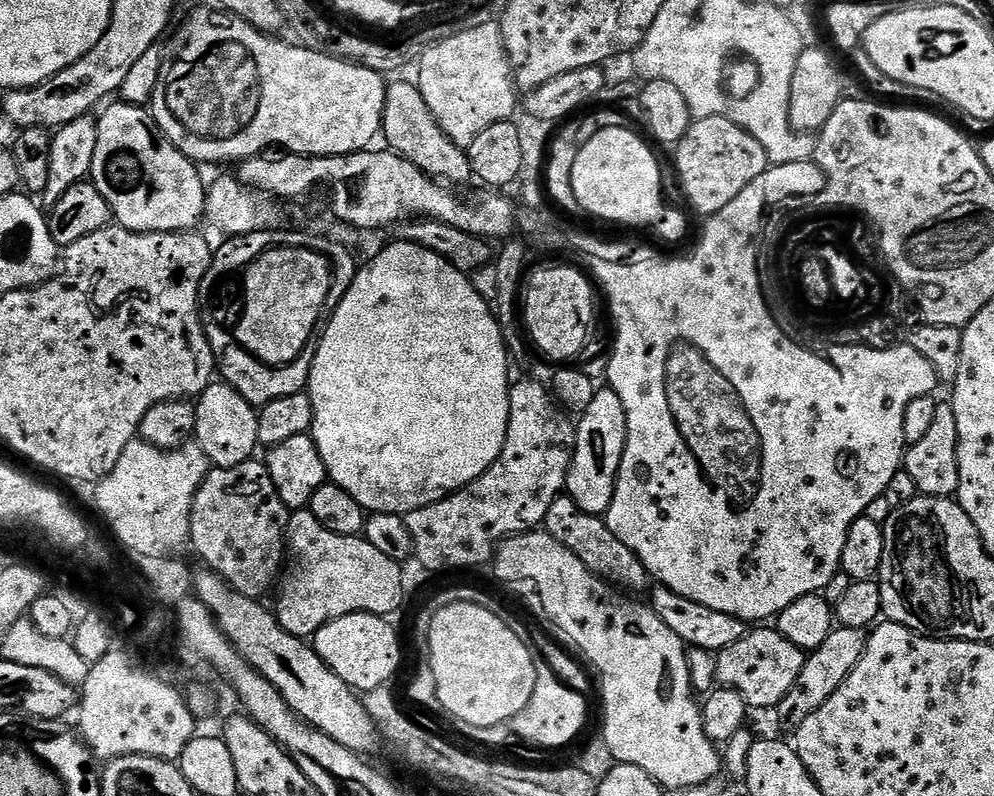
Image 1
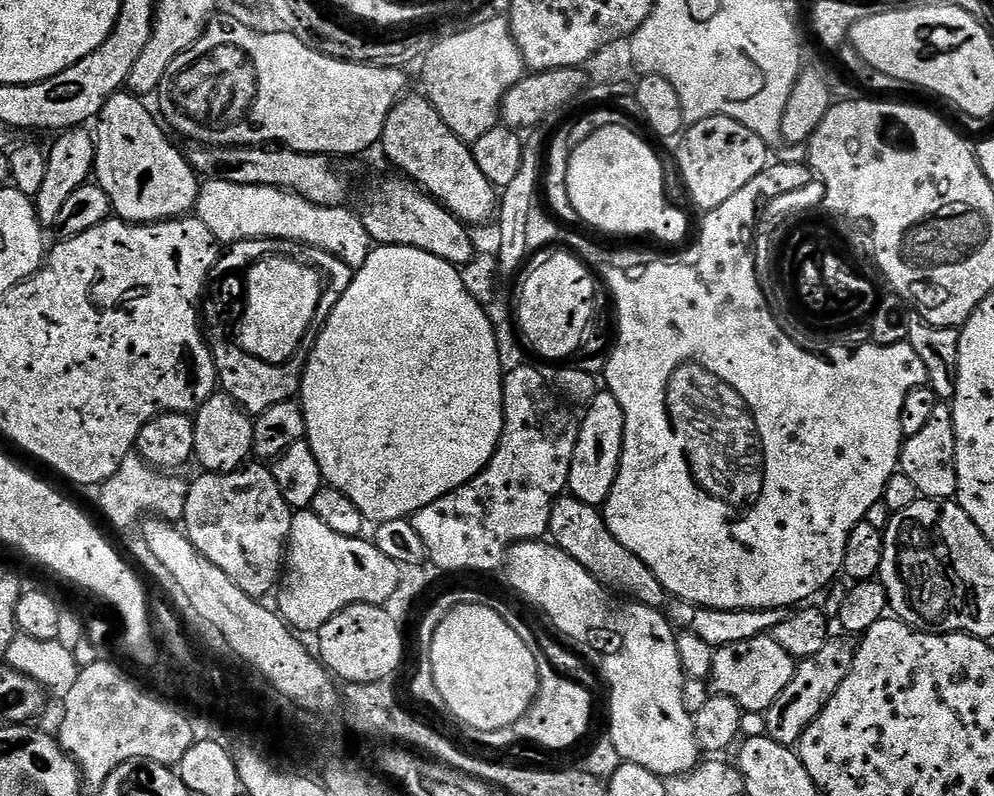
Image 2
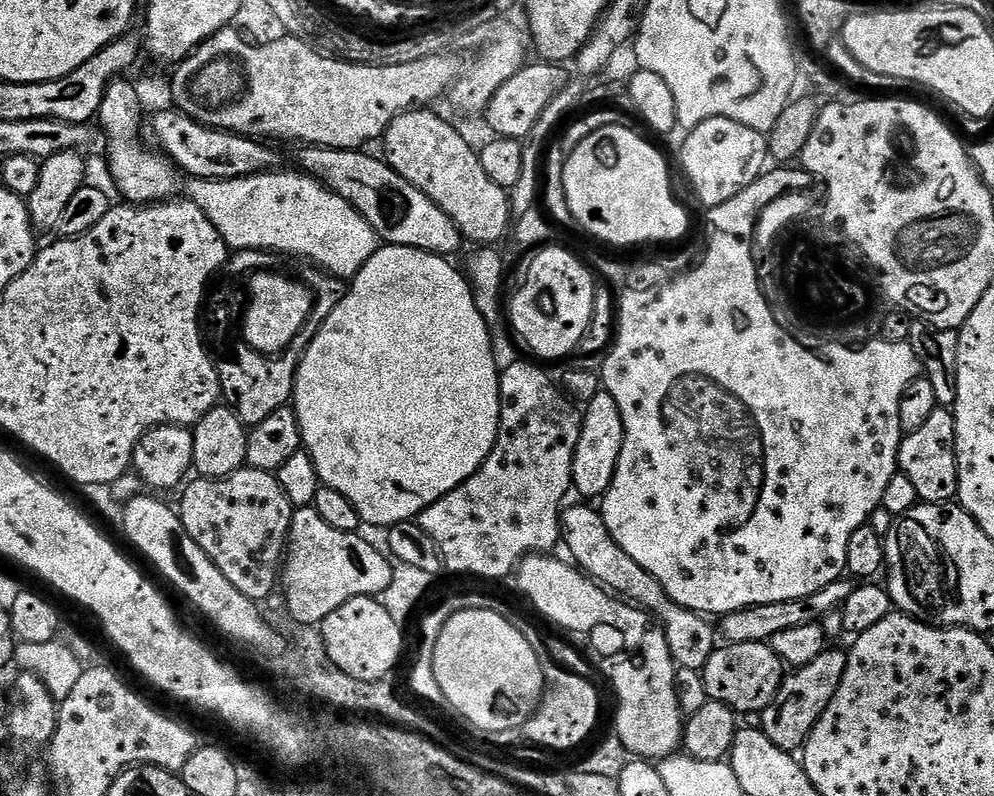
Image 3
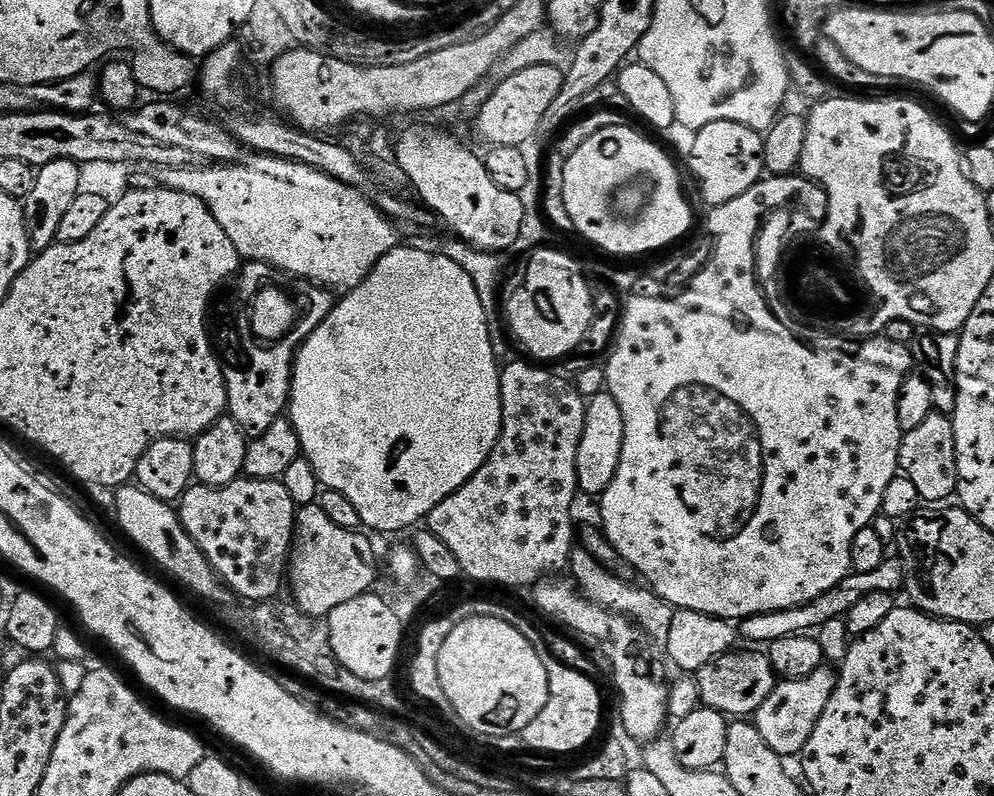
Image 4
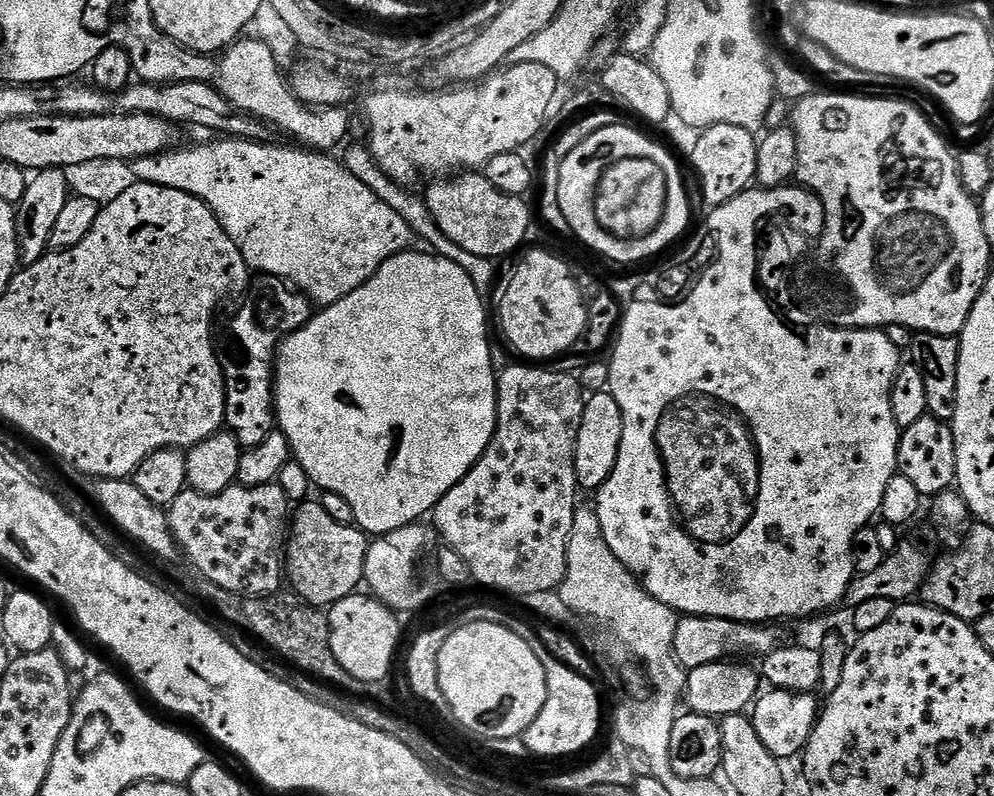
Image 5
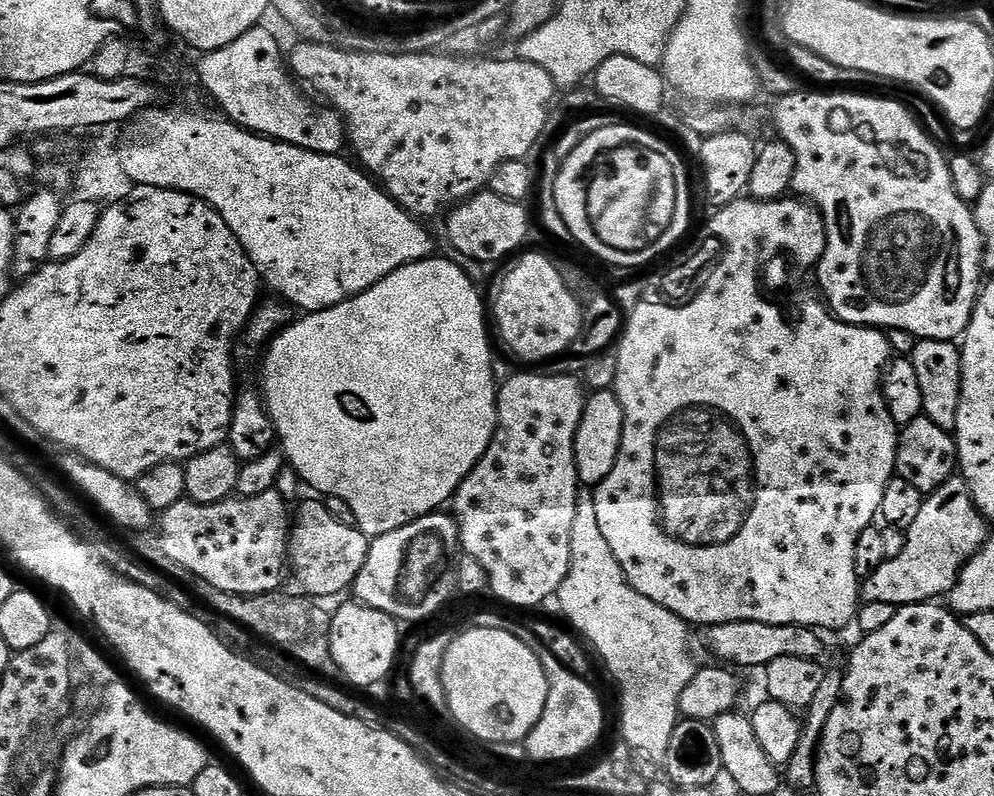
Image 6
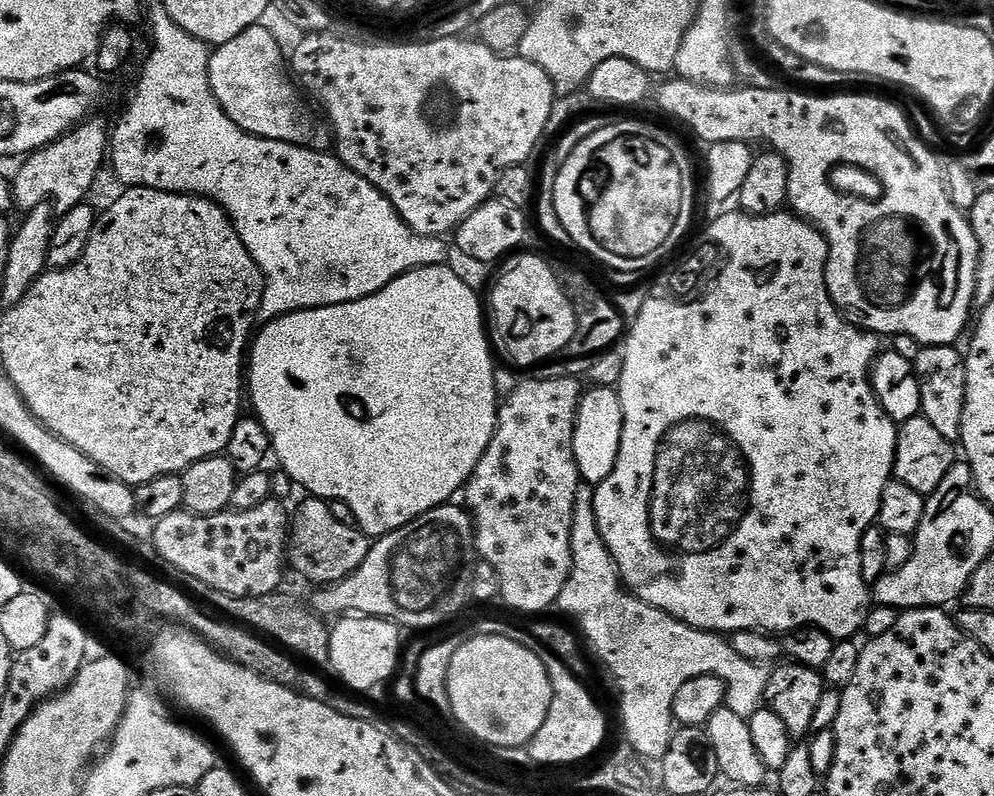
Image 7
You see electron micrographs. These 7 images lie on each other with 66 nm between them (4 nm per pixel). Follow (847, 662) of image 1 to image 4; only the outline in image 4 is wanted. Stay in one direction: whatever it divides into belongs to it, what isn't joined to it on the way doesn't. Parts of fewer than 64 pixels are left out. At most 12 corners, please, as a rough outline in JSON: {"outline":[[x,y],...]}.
{"outline":[[825,666],[781,679],[758,706],[762,742],[799,757],[836,689]]}

